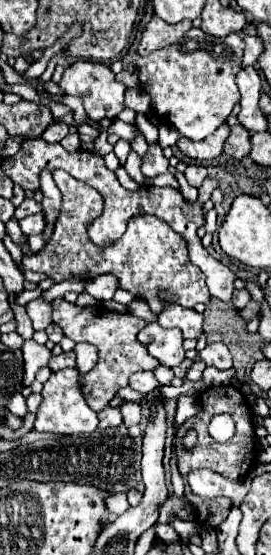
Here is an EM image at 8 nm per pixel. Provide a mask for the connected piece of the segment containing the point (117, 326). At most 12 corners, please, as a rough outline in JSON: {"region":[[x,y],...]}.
{"region":[[63,297],[53,324],[99,358],[81,379],[95,411],[133,373],[161,365],[137,341],[143,319]]}

